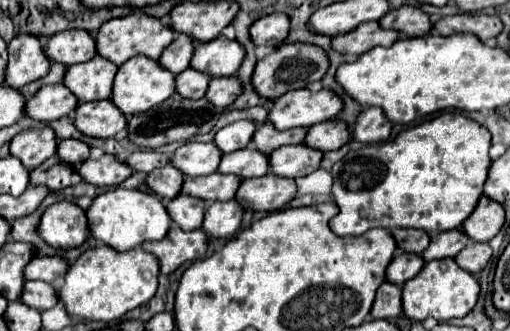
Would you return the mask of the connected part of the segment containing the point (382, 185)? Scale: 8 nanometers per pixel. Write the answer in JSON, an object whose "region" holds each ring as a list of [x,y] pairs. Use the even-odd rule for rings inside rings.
{"region":[[[442,113],[406,131],[400,131],[392,141],[366,145],[358,151],[346,153],[344,159],[332,167],[332,193],[340,213],[330,219],[330,229],[336,235],[360,235],[374,227],[394,229],[412,227],[426,233],[458,229],[482,197],[482,187],[490,165],[490,133],[476,121],[468,121],[456,113]]]}

